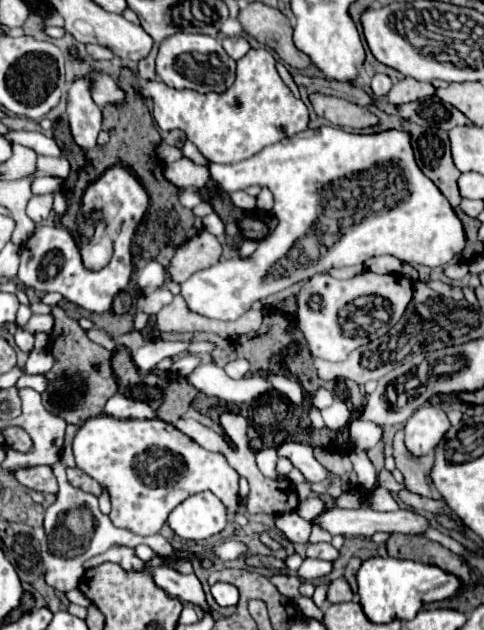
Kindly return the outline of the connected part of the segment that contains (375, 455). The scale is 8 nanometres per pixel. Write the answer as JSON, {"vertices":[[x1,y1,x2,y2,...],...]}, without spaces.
{"vertices":[[376,444,376,448,368,450,368,458,372,460,372,464,376,466,376,470,380,470,384,466,384,444]]}

